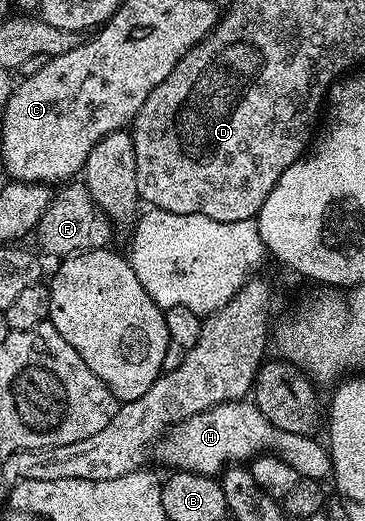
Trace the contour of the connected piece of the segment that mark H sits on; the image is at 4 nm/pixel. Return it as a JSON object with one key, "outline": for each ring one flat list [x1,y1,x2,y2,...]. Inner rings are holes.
{"outline":[[248,399,226,402,210,410,204,410,201,414,187,418,185,422,176,423,169,428,166,436,157,443,156,454,170,469,190,472,198,472,199,475,217,476,226,467,240,465,249,462,260,454,272,454,279,456,288,465,299,473,301,478,325,482,332,476,332,457,327,446,320,440,315,440,312,435,289,433,278,428,262,413,260,409]]}

